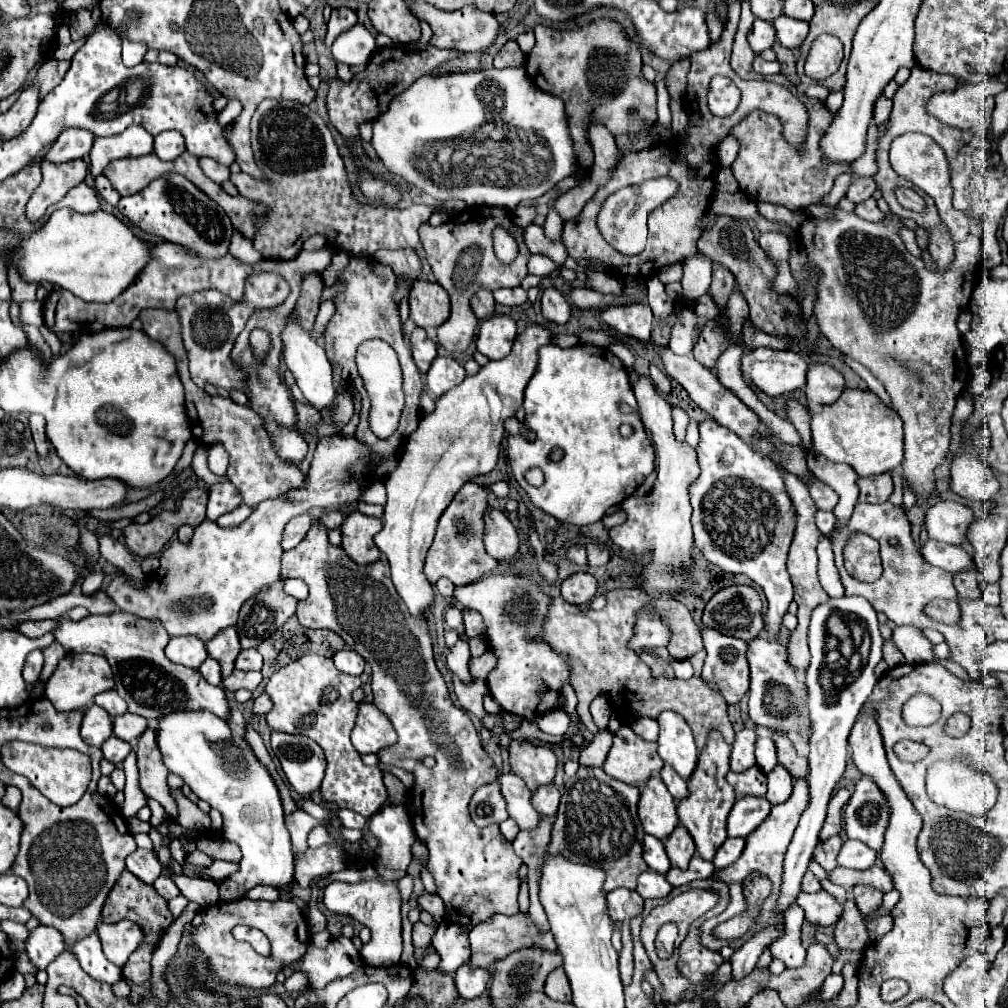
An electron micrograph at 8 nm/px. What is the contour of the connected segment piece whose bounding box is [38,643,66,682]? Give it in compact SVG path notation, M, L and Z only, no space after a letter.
M52 643L50 647L44 647L42 653L44 653L44 669L42 669L42 675L40 675L38 681L47 682L50 675L52 675L52 671L56 669L58 661L66 655L66 651L58 643Z

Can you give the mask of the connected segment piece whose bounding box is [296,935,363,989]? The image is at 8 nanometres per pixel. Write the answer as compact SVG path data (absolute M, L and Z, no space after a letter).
M340 935L332 939L326 949L310 945L296 969L308 973L312 989L322 989L326 983L334 981L336 977L346 977L362 965L360 953L354 949L352 941Z

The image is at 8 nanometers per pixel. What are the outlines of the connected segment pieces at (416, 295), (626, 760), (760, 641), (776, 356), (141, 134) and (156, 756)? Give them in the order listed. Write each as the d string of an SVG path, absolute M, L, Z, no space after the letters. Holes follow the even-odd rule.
M416 279L410 291L410 319L422 329L440 327L450 315L450 297L432 281Z
M628 725L614 733L614 745L604 761L604 771L628 785L642 787L652 773L660 773L664 761L656 753L656 743L644 741Z
M756 637L752 643L748 643L748 663L750 663L750 699L748 699L748 709L750 709L750 719L760 725L766 727L770 731L794 731L798 735L808 735L810 737L810 719L806 713L802 713L802 691L806 689L804 683L798 681L794 667L790 667L788 663L788 651L784 645L780 643L770 643L764 637ZM774 685L782 685L792 693L794 699L794 707L788 709L788 715L784 719L778 719L774 715L770 715L764 707L764 693L774 687ZM804 715L804 719L802 719ZM804 731L804 733L802 733Z
M758 347L742 355L740 369L746 381L754 383L766 395L776 397L792 393L806 383L808 363L792 351Z
M138 125L128 127L118 137L98 137L94 141L94 147L90 149L90 172L96 178L108 165L108 161L122 157L140 157L150 153L152 147L154 137Z
M148 727L140 737L136 745L136 757L138 757L138 769L140 769L140 787L142 791L158 801L166 810L170 819L176 817L176 803L166 785L166 765L162 763L162 755L158 751L158 745L152 745L152 737L156 737L156 727Z

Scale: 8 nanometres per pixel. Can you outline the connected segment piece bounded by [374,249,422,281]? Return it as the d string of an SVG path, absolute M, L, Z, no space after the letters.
M398 249L398 251L376 251L374 257L380 263L388 263L394 267L396 275L408 275L410 281L414 281L422 269L422 263L418 259L418 253L414 249Z

